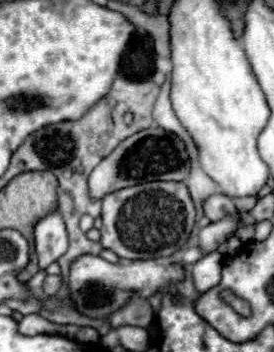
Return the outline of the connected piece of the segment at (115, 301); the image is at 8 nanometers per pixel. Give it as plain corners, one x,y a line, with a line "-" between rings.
84,254
76,258
70,266
68,288
70,288
70,300
78,312
90,318
104,320
112,316
118,308
122,308
128,302
132,292
140,294
142,298
148,298
162,286
182,278
184,278
184,268
168,260
134,260
134,262
110,264
100,256

